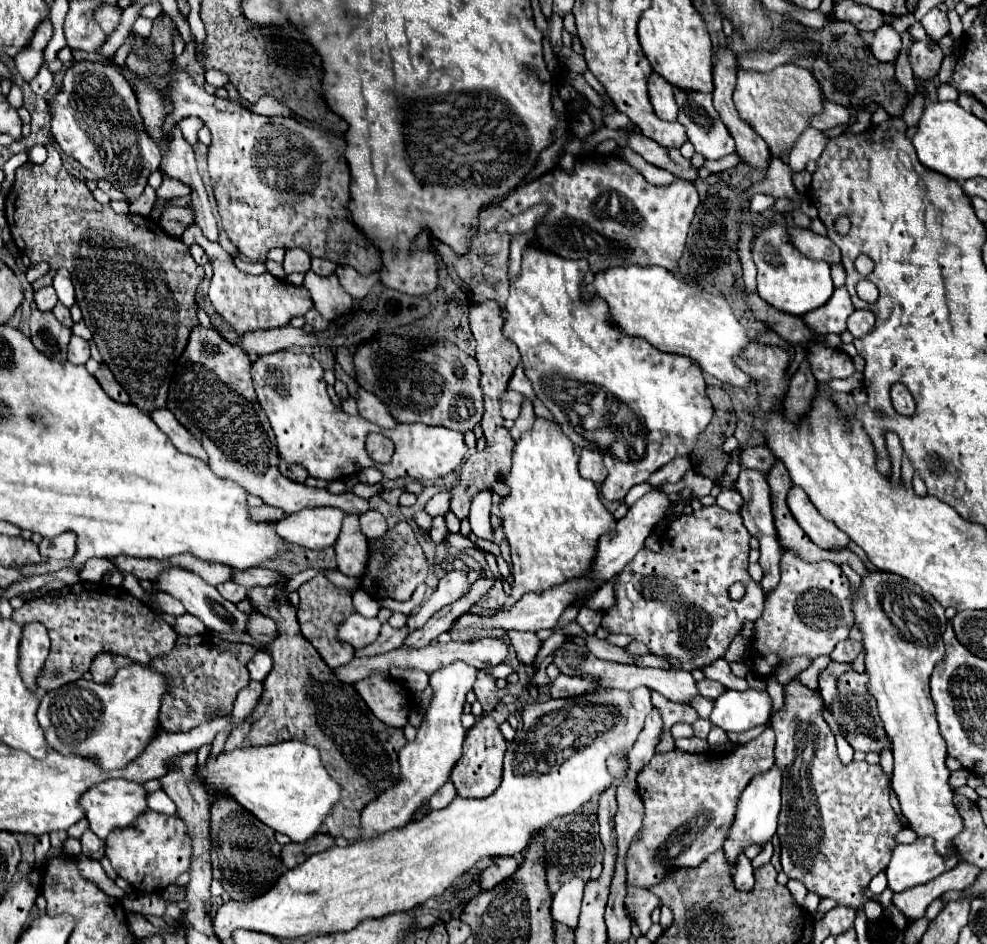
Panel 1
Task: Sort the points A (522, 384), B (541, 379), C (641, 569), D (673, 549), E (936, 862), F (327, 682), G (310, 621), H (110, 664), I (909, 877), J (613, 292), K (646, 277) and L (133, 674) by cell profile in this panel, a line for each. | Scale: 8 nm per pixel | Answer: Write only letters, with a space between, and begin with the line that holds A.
A
B
C D
E I
F
G
H
J K
L

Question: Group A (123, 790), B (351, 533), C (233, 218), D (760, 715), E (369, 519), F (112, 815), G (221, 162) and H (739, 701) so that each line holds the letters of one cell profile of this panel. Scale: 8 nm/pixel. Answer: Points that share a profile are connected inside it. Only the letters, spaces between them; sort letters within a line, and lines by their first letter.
A F
B
C G
D H
E

